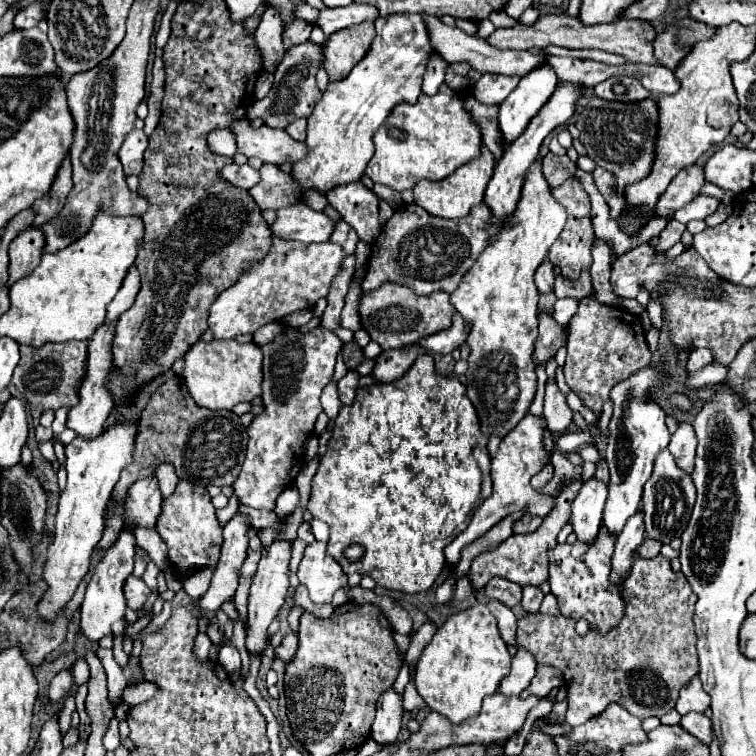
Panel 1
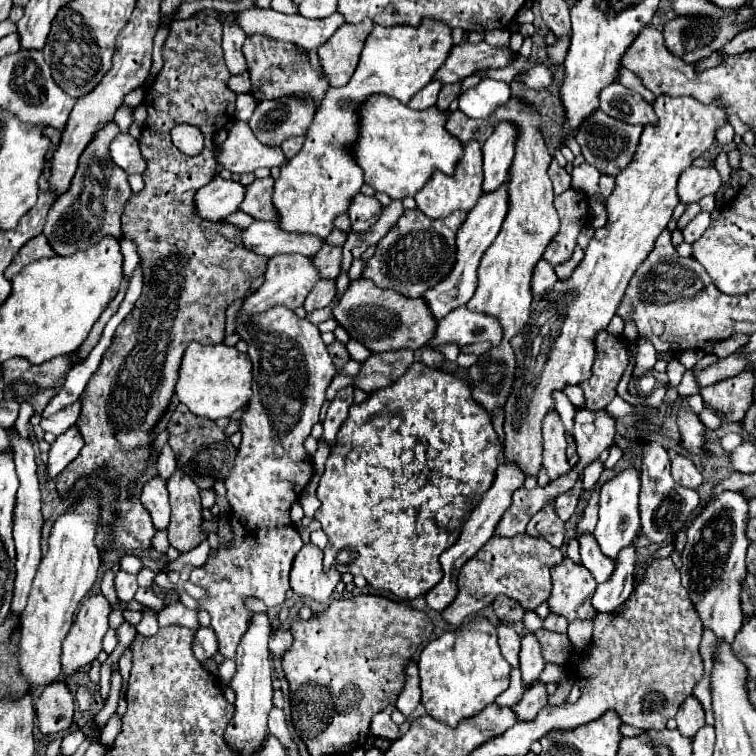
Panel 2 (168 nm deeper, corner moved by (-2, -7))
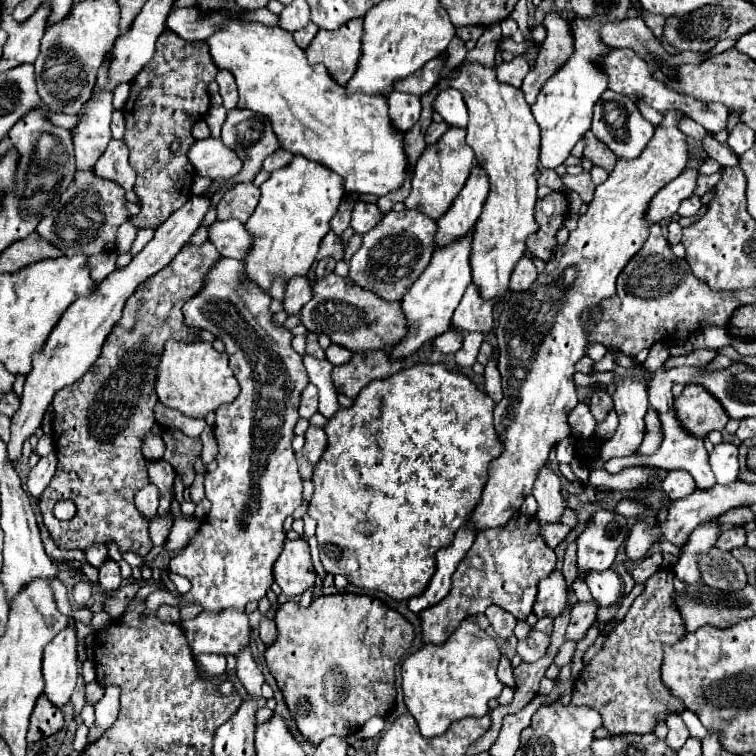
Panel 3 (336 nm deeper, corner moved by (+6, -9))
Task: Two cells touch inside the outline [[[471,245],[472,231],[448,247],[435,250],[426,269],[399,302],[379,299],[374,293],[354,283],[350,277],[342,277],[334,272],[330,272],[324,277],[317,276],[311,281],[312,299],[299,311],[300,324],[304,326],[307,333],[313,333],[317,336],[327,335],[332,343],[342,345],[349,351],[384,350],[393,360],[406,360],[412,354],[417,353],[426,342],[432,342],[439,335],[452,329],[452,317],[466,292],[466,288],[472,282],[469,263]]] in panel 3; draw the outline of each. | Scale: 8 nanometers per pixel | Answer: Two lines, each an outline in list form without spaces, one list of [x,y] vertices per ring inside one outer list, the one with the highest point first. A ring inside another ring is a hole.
[[[472,231],[448,247],[435,250],[430,263],[420,274],[419,279],[412,284],[407,294],[404,294],[404,298],[399,301],[402,314],[406,317],[407,334],[387,351],[388,356],[391,356],[393,360],[406,360],[412,354],[417,353],[426,342],[432,342],[439,335],[452,329],[452,317],[466,288],[472,282],[469,263],[471,245]]]
[[[328,273],[324,277],[316,277],[311,281],[312,299],[300,309],[300,324],[304,326],[307,333],[317,336],[327,335],[332,343],[342,345],[349,351],[384,350],[388,351],[394,344],[398,343],[407,334],[406,317],[400,309],[400,302],[388,302],[379,299],[377,295],[367,289],[363,289],[354,283],[350,277],[342,277],[337,273]]]

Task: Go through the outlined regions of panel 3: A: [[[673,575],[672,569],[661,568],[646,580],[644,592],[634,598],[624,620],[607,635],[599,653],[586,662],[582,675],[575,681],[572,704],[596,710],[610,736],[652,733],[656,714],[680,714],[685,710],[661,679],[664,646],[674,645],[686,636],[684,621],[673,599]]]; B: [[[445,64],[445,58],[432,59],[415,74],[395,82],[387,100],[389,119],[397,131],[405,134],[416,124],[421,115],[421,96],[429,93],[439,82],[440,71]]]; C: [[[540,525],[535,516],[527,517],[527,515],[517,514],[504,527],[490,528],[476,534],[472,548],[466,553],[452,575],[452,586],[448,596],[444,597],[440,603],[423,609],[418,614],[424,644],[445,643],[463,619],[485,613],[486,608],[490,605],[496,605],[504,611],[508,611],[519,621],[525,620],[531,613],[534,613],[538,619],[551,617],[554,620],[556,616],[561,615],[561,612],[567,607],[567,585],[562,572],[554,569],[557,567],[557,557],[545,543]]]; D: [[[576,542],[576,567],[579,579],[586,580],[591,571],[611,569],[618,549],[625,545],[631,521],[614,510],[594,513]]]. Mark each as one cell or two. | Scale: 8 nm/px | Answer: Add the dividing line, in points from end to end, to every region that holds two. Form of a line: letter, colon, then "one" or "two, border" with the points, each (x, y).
A: one
B: two, border (393, 91), (398, 90), (420, 96)
C: two, border (554, 570), (536, 584), (532, 612)
D: one

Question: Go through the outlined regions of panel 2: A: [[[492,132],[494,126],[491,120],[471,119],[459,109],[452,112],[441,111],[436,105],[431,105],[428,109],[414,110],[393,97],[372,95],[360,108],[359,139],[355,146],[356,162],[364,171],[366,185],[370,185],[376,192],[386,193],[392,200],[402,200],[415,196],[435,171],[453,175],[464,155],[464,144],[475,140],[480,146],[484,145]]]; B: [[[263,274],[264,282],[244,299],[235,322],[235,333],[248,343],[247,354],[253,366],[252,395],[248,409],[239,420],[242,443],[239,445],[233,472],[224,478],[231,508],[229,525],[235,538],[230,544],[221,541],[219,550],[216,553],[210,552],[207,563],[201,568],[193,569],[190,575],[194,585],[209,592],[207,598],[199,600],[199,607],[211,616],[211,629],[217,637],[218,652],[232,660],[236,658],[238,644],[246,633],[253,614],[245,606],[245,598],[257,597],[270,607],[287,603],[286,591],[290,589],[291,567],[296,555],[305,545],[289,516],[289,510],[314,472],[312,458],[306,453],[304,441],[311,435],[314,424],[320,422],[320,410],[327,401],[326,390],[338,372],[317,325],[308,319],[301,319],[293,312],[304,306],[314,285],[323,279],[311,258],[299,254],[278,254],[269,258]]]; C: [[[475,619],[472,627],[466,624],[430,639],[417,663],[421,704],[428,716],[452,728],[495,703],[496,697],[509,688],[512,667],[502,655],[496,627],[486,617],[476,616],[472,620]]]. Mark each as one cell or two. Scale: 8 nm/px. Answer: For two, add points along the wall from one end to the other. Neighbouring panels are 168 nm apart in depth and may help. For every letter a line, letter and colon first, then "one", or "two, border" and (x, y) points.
A: two, border (449, 112), (446, 118), (446, 127), (463, 144)
B: two, border (292, 310), (285, 306), (275, 305), (253, 316), (237, 316)
C: one

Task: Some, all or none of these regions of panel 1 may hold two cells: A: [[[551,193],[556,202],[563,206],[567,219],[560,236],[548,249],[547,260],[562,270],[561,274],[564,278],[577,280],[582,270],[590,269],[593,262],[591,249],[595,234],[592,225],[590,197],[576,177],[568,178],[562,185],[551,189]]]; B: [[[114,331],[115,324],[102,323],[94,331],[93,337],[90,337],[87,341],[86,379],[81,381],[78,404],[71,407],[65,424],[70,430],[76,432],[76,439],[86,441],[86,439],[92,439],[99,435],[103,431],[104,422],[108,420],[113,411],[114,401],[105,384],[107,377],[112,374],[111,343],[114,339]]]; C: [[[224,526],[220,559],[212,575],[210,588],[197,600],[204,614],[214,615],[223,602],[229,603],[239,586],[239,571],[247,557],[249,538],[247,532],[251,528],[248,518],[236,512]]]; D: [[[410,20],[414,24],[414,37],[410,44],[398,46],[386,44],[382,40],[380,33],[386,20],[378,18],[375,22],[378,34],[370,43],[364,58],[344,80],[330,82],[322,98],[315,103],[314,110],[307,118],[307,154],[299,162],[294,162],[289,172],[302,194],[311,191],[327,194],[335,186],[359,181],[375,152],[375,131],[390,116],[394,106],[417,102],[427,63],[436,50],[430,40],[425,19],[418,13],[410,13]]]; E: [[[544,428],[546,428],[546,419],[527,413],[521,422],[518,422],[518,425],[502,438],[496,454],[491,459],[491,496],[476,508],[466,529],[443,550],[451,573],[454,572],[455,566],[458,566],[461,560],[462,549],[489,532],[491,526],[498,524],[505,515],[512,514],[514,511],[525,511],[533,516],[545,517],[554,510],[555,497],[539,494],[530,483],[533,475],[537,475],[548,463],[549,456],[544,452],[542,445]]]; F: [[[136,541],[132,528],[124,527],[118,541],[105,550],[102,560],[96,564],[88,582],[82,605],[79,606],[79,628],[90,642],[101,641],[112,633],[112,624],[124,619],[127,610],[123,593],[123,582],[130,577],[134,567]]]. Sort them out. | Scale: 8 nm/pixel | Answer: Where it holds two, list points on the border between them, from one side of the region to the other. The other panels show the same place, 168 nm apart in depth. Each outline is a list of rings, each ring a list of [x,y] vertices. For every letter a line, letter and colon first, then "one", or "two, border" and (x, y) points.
A: one
B: one
C: one
D: one
E: one
F: one

